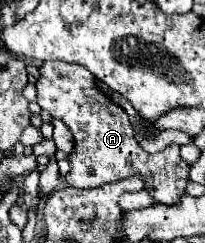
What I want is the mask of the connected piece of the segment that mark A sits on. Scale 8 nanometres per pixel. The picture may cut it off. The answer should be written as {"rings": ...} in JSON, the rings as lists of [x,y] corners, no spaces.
{"rings":[[[45,62],[39,68],[35,88],[37,104],[51,112],[51,116],[61,118],[75,138],[75,148],[67,158],[71,166],[65,176],[67,186],[75,190],[101,188],[103,184],[119,182],[129,176],[141,176],[145,180],[143,190],[147,190],[161,204],[173,204],[185,192],[189,182],[189,164],[181,158],[180,146],[171,144],[155,154],[145,152],[133,136],[127,112],[95,86],[95,78],[83,66]]]}

